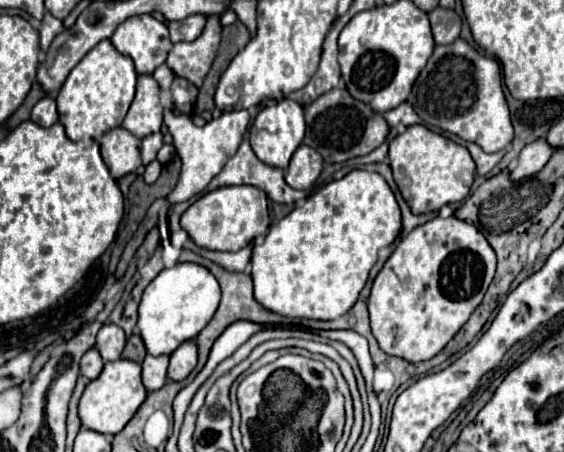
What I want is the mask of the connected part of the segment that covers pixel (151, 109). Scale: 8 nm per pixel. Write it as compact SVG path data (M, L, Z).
M139 76L137 94L123 120L123 128L127 128L137 138L145 138L153 132L159 132L163 124L163 106L159 94L161 90L153 76Z

